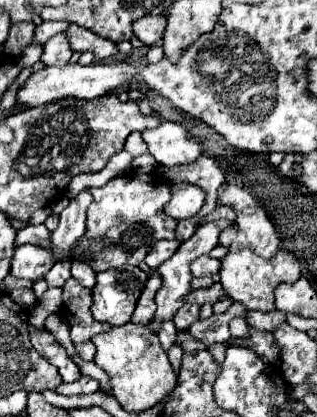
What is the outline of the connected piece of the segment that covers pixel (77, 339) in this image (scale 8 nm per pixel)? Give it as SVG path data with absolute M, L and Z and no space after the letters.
M69 278L65 282L65 286L63 286L65 318L71 326L71 342L83 360L93 360L95 346L93 346L91 338L95 334L111 330L109 324L97 322L93 318L90 310L92 302L92 291L85 290L75 278Z

